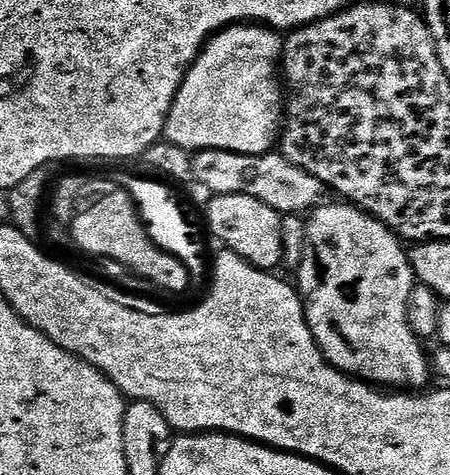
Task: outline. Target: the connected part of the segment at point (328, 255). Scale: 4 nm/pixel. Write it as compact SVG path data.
M324 203L309 217L311 254L304 259L299 277L303 281L319 281L305 293L307 322L315 342L328 363L342 373L376 387L394 387L399 391L422 390L433 373L429 368L428 355L423 354L424 342L415 336L407 321L409 295L417 284L408 250L402 249L404 246L400 238L382 220L354 204L341 204L345 205Z

